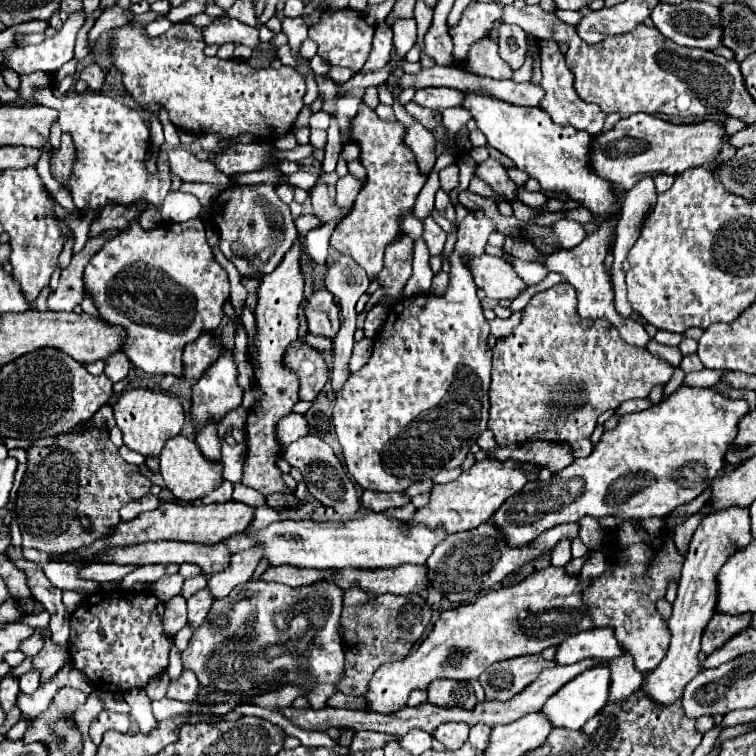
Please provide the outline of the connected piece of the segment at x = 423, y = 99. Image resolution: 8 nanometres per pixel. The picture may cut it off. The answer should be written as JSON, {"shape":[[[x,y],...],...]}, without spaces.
{"shape":[[[421,88],[417,90],[415,98],[421,106],[429,106],[431,110],[437,110],[437,112],[443,112],[445,108],[449,106],[463,106],[463,100],[465,100],[465,94],[459,92],[459,90],[453,90],[453,88]]]}

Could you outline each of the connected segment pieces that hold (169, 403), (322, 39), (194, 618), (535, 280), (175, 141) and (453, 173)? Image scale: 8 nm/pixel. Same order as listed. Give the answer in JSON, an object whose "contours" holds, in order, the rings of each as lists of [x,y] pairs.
{"contours":[[[[131,390],[123,392],[119,402],[113,406],[115,422],[119,430],[123,432],[123,442],[129,450],[135,450],[143,454],[145,458],[159,458],[161,448],[165,442],[177,434],[181,434],[185,424],[185,410],[181,402],[165,392],[153,392],[153,390]]],[[[351,8],[341,12],[323,12],[319,22],[309,28],[309,38],[315,40],[319,46],[317,54],[331,66],[345,66],[353,72],[359,72],[361,66],[367,62],[374,33],[375,27],[367,24],[365,18]]],[[[203,588],[201,592],[197,592],[197,596],[191,596],[191,598],[187,600],[189,622],[193,624],[193,628],[197,628],[197,626],[205,620],[211,604],[213,604],[213,598],[209,596],[209,588]]],[[[514,258],[512,266],[519,277],[525,280],[525,283],[529,286],[538,284],[548,275],[547,269],[537,262],[526,262]]],[[[161,108],[161,124],[163,124],[163,130],[165,130],[165,144],[167,144],[169,148],[177,148],[177,146],[181,146],[179,132],[177,132],[177,128],[171,124],[171,120],[169,120],[165,108]]],[[[447,166],[439,172],[441,176],[441,190],[451,194],[459,186],[459,166]]]]}

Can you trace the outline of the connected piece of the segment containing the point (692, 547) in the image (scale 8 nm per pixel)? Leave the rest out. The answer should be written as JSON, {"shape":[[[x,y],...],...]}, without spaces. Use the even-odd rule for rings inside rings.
{"shape":[[[749,508],[717,510],[715,514],[707,514],[703,522],[697,526],[689,544],[689,554],[683,564],[679,594],[673,602],[673,616],[669,620],[671,646],[661,664],[655,670],[651,670],[651,674],[643,680],[643,690],[649,696],[653,696],[657,704],[673,704],[675,700],[679,700],[687,682],[701,670],[701,634],[717,608],[717,572],[727,562],[727,558],[731,558],[733,552],[745,548],[751,542],[751,538],[753,534],[749,530]]]}

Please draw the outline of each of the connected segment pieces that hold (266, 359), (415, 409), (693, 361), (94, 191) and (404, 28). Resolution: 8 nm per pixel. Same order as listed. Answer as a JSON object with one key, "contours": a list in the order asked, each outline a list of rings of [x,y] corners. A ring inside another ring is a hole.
{"contours":[[[[297,240],[291,250],[285,254],[281,264],[261,280],[259,286],[259,302],[255,310],[257,318],[257,346],[259,346],[259,364],[261,372],[255,372],[255,382],[265,392],[265,398],[257,402],[249,410],[247,418],[247,458],[245,458],[245,472],[243,472],[243,484],[259,490],[263,496],[273,492],[291,492],[281,480],[281,470],[275,466],[275,460],[279,456],[279,444],[275,438],[275,424],[279,418],[287,416],[293,408],[299,388],[299,378],[293,372],[287,372],[281,366],[285,348],[297,340],[297,310],[303,300],[303,286],[305,278],[301,272],[301,254],[303,254],[303,242]]],[[[469,214],[463,222],[459,222],[459,230],[457,230],[457,242],[455,248],[449,256],[451,262],[451,270],[449,270],[449,288],[443,296],[435,296],[435,294],[421,294],[415,298],[403,298],[399,302],[395,302],[389,310],[389,316],[379,332],[379,336],[375,338],[375,346],[373,346],[373,354],[369,358],[369,362],[357,370],[351,372],[349,380],[345,382],[345,386],[337,392],[337,400],[335,400],[335,408],[333,408],[333,426],[337,432],[337,438],[341,442],[343,448],[343,456],[345,456],[345,464],[351,472],[351,476],[355,478],[355,482],[363,488],[363,490],[373,490],[373,492],[405,492],[405,488],[409,488],[409,484],[417,482],[417,480],[429,480],[435,478],[441,470],[449,470],[449,468],[459,468],[465,460],[465,456],[469,454],[471,446],[477,442],[477,438],[487,430],[487,420],[489,420],[489,382],[491,382],[491,346],[489,346],[489,322],[483,316],[483,308],[481,302],[477,298],[477,286],[473,282],[473,272],[469,272],[469,264],[463,258],[469,256],[481,256],[485,254],[485,244],[489,234],[493,232],[493,224],[489,218],[475,218],[475,214]]],[[[689,354],[689,356],[683,356],[679,368],[681,368],[685,374],[689,374],[689,372],[699,372],[699,370],[703,370],[703,364],[701,364],[701,360],[699,360],[697,354]]],[[[45,88],[37,92],[35,102],[57,108],[61,130],[71,134],[75,142],[77,162],[67,188],[77,208],[101,208],[111,202],[125,206],[139,198],[145,198],[151,204],[161,204],[171,190],[171,178],[169,172],[149,176],[143,166],[145,154],[149,152],[149,126],[139,110],[89,90],[55,98],[53,92]]],[[[397,20],[393,24],[393,44],[397,48],[397,54],[399,58],[403,58],[407,54],[407,50],[415,44],[415,42],[409,42],[409,38],[417,38],[417,26],[415,26],[415,20]]]]}

